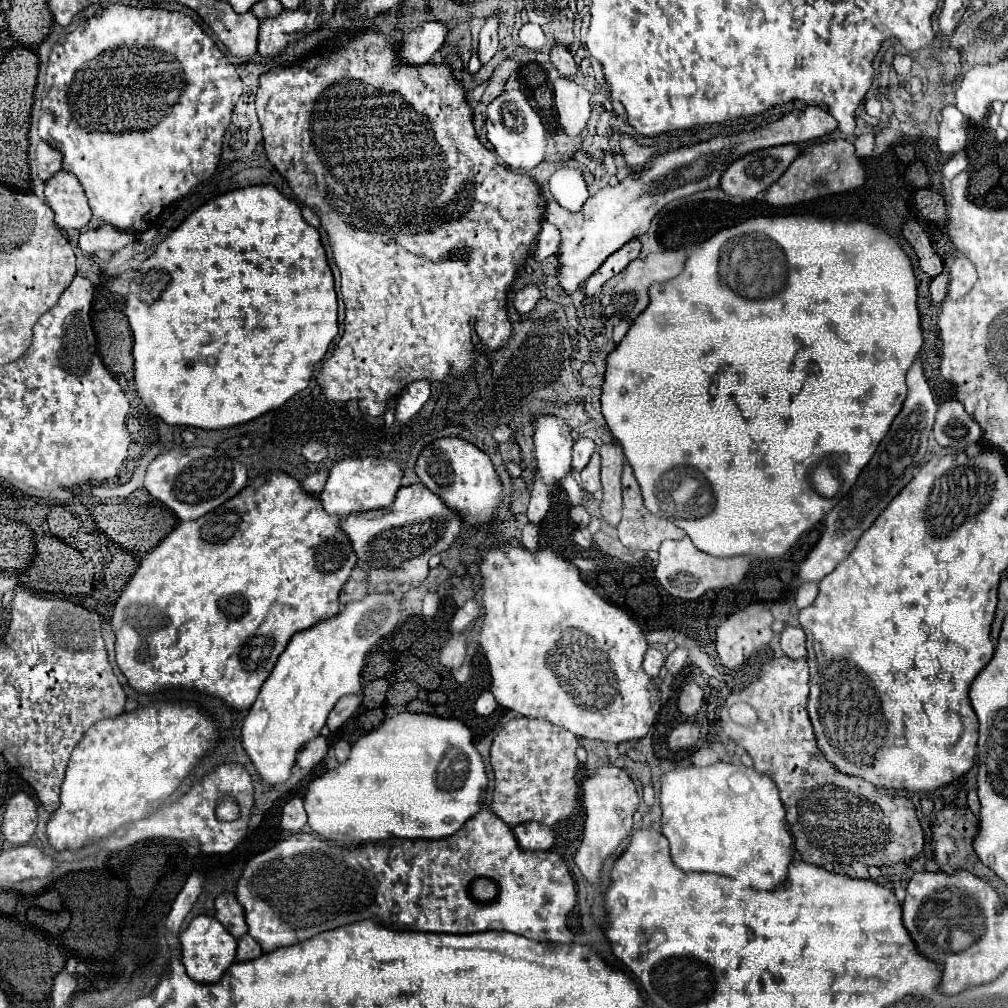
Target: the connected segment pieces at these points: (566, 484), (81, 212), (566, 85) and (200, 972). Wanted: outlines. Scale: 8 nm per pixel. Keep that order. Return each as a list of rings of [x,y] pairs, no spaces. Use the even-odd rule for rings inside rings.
[[[571,473],[565,477],[565,481],[563,481],[563,489],[567,491],[567,495],[569,495],[569,501],[573,503],[573,505],[585,505],[585,501],[587,501],[587,497],[591,497],[573,477],[571,477]]]
[[[59,171],[45,183],[47,205],[55,213],[55,223],[65,229],[81,229],[91,219],[85,191],[75,175]]]
[[[557,77],[553,81],[553,95],[555,95],[555,107],[559,115],[559,125],[565,133],[577,135],[585,129],[585,123],[589,119],[589,91],[577,85],[573,79]]]
[[[197,915],[191,919],[187,929],[179,935],[181,941],[181,959],[187,969],[187,975],[199,983],[215,983],[223,977],[227,967],[235,961],[237,941],[229,935],[229,931],[209,915]]]

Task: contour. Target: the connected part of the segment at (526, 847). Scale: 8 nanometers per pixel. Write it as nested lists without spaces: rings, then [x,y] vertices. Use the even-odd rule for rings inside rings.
[[[521,823],[513,827],[513,835],[523,851],[547,851],[553,845],[553,831],[543,823]]]

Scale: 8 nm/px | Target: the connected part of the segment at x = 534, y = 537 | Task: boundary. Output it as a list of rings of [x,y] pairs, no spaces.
[[[527,523],[521,531],[521,543],[529,549],[529,551],[535,551],[537,549],[537,541],[539,541],[539,525],[535,523]]]

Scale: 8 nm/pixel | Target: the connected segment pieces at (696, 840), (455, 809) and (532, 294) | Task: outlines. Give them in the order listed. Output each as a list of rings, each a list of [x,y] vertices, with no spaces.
[[[715,763],[707,767],[669,771],[661,779],[661,811],[663,835],[671,843],[671,859],[683,871],[727,875],[755,891],[773,891],[787,879],[795,849],[785,823],[785,807],[779,799],[775,783],[767,775],[759,775],[753,767]]]
[[[405,711],[387,719],[375,731],[359,737],[353,747],[355,755],[339,765],[339,775],[335,775],[335,769],[327,771],[311,781],[305,795],[309,827],[323,839],[337,841],[339,845],[361,845],[369,841],[385,841],[387,837],[439,839],[455,833],[481,809],[479,797],[487,787],[483,759],[473,745],[471,731],[457,719]]]
[[[531,285],[531,289],[527,289],[527,287],[523,287],[523,289],[519,289],[517,293],[515,293],[515,301],[513,301],[513,305],[515,305],[515,309],[521,313],[521,315],[527,315],[533,307],[535,307],[535,303],[541,299],[541,289],[537,289],[535,285]]]

